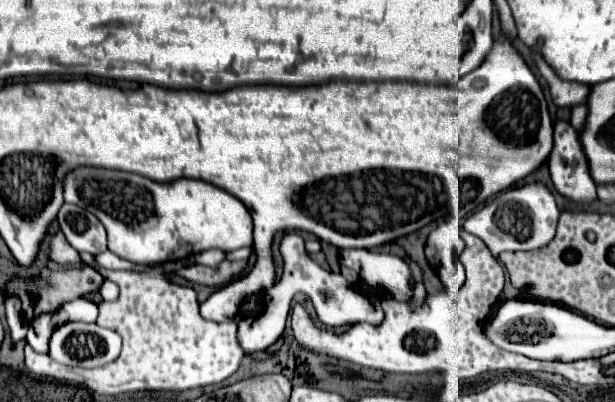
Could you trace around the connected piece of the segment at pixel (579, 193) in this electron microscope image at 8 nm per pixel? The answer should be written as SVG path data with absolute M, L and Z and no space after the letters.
M567 120L555 122L555 146L547 164L553 186L561 196L583 204L597 200L595 182L589 176L589 166L577 142L577 132Z

